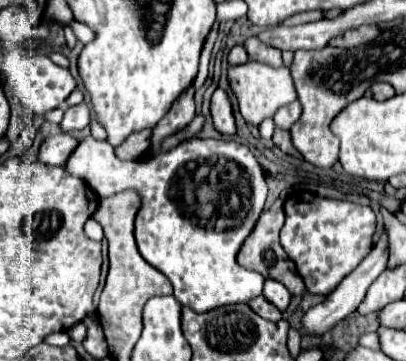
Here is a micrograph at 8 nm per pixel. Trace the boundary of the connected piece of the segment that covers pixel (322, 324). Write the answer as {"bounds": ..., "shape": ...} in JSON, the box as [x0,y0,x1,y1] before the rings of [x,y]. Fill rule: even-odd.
{"bounds":[298,233,388,337],"shape":[[[384,233],[382,239],[374,245],[374,249],[368,253],[368,257],[354,269],[354,273],[350,273],[350,275],[332,291],[332,295],[326,297],[320,305],[316,305],[316,307],[312,307],[312,309],[308,309],[308,311],[304,313],[304,317],[302,317],[302,327],[298,329],[300,335],[310,335],[310,337],[314,337],[314,335],[324,335],[324,333],[330,331],[336,323],[340,323],[340,321],[344,321],[348,315],[352,315],[352,313],[358,309],[358,305],[362,303],[362,299],[364,299],[368,287],[372,285],[372,281],[386,269],[386,261],[388,261],[388,237],[386,237],[386,233]]]}

